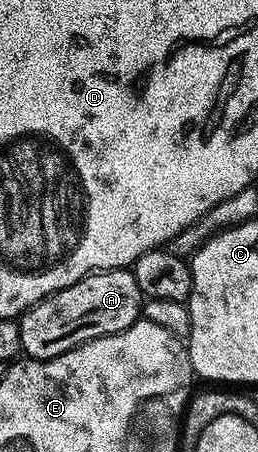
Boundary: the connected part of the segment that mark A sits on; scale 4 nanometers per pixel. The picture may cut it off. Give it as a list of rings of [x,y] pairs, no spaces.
[[[108,268],[93,272],[73,282],[73,286],[45,297],[18,317],[22,351],[32,360],[48,360],[90,340],[117,334],[140,319],[144,303],[134,271]]]

